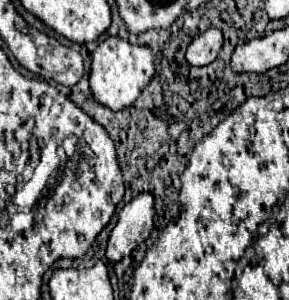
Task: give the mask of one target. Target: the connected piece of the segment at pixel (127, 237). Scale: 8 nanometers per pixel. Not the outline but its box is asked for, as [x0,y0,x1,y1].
[107,192,155,262]

